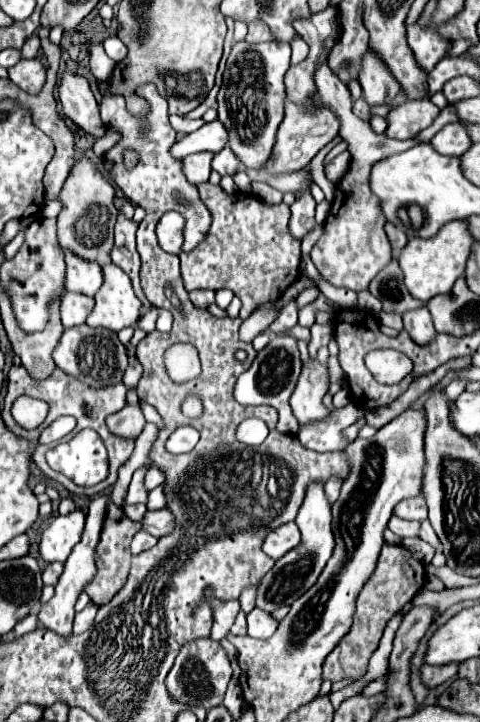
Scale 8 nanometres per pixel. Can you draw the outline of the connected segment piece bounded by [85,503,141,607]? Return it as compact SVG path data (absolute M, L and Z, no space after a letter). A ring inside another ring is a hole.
M109 503L107 509L107 519L103 525L103 533L101 533L101 541L97 545L97 563L99 563L99 571L97 577L85 587L85 593L91 597L91 601L101 607L105 603L109 603L109 599L113 599L113 595L117 595L117 591L127 583L127 575L129 575L129 567L131 567L131 539L133 535L141 529L141 523L131 521L119 507L115 507L113 503Z

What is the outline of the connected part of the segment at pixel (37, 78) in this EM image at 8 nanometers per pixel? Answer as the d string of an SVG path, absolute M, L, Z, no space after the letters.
M23 59L9 69L9 79L23 91L37 95L47 79L47 67L39 59Z

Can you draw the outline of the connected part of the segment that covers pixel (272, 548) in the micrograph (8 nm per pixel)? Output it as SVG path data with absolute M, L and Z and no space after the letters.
M285 523L273 531L267 533L265 541L263 541L263 551L273 557L273 559L281 559L287 551L291 551L293 547L299 545L299 529L295 523Z

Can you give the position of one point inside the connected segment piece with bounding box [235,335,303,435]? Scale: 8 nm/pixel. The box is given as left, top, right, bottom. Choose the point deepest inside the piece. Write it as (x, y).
(270, 380)

